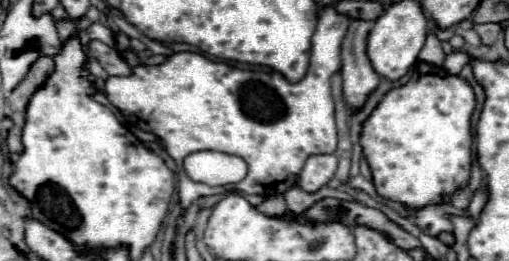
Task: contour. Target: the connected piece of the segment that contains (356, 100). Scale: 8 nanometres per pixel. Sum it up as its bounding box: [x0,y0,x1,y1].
[341,19,379,107]

